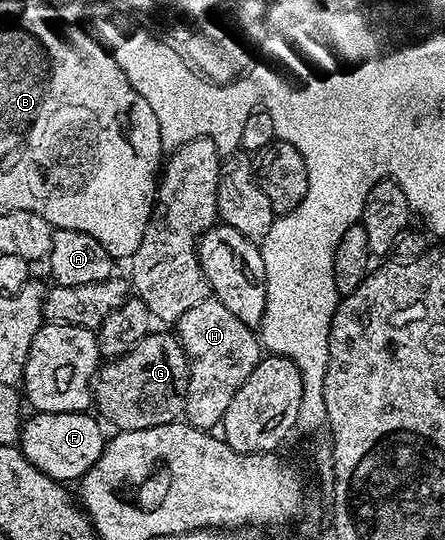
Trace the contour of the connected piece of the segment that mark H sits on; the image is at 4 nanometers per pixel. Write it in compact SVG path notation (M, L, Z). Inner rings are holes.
M215 296L205 298L202 304L190 308L190 312L182 315L174 323L174 333L190 359L190 377L183 417L189 426L211 431L221 425L226 408L230 408L230 400L234 400L234 392L238 392L238 388L246 384L246 376L250 376L250 372L254 372L254 368L259 364L262 343L257 331L251 326L242 324L242 320L238 320L238 316L234 316L234 312L230 312L230 308L226 308L226 304L219 302Z

